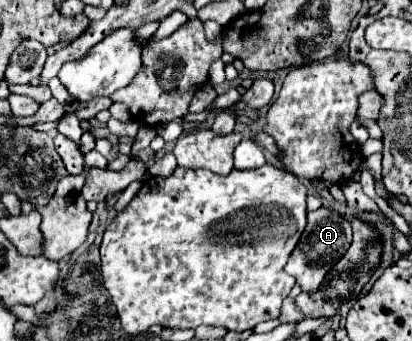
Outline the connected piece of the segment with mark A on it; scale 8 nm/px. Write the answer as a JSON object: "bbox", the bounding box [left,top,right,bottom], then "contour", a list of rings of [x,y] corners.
{"bbox":[285,206,351,294],"contour":[[[323,206],[315,212],[309,212],[307,228],[305,228],[295,252],[289,256],[289,262],[285,264],[285,272],[297,280],[297,286],[303,292],[313,294],[313,292],[317,292],[325,274],[337,264],[337,260],[343,258],[343,254],[347,252],[349,246],[351,246],[351,224],[345,218],[341,218],[337,212]]]}

